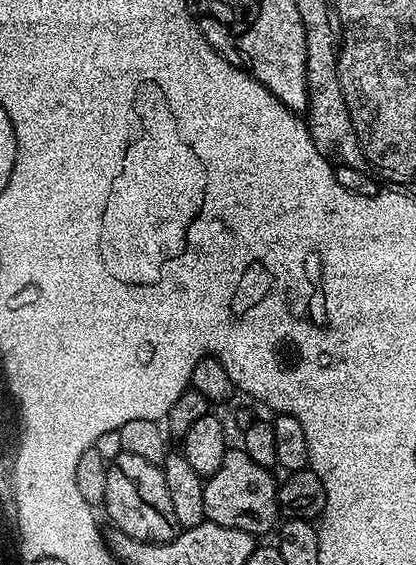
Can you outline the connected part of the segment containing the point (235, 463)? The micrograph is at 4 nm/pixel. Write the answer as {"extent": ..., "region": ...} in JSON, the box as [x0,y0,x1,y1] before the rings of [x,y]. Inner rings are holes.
{"extent":[203,449,279,536],"region":[[[226,449],[223,464],[219,464],[219,472],[204,479],[203,508],[206,519],[223,528],[239,528],[239,532],[247,532],[254,536],[265,534],[269,529],[272,531],[279,522],[279,482],[276,477],[273,479],[273,473],[270,467],[255,464],[255,460],[247,456],[245,449]]]}

